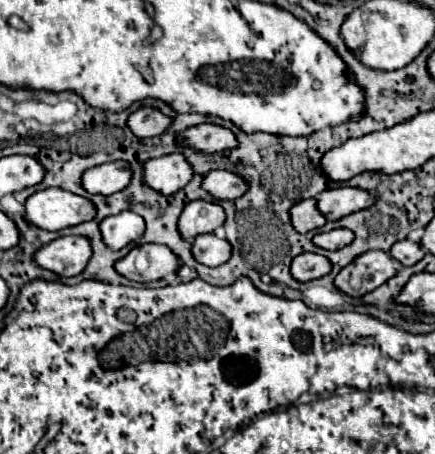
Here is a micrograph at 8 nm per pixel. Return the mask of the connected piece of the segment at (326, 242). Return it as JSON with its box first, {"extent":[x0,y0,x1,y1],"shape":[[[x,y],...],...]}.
{"extent":[313,228,355,250],"shape":[[[337,228],[331,232],[319,232],[313,236],[313,244],[323,248],[323,250],[339,250],[347,244],[351,244],[355,238],[355,234],[347,228]]]}

